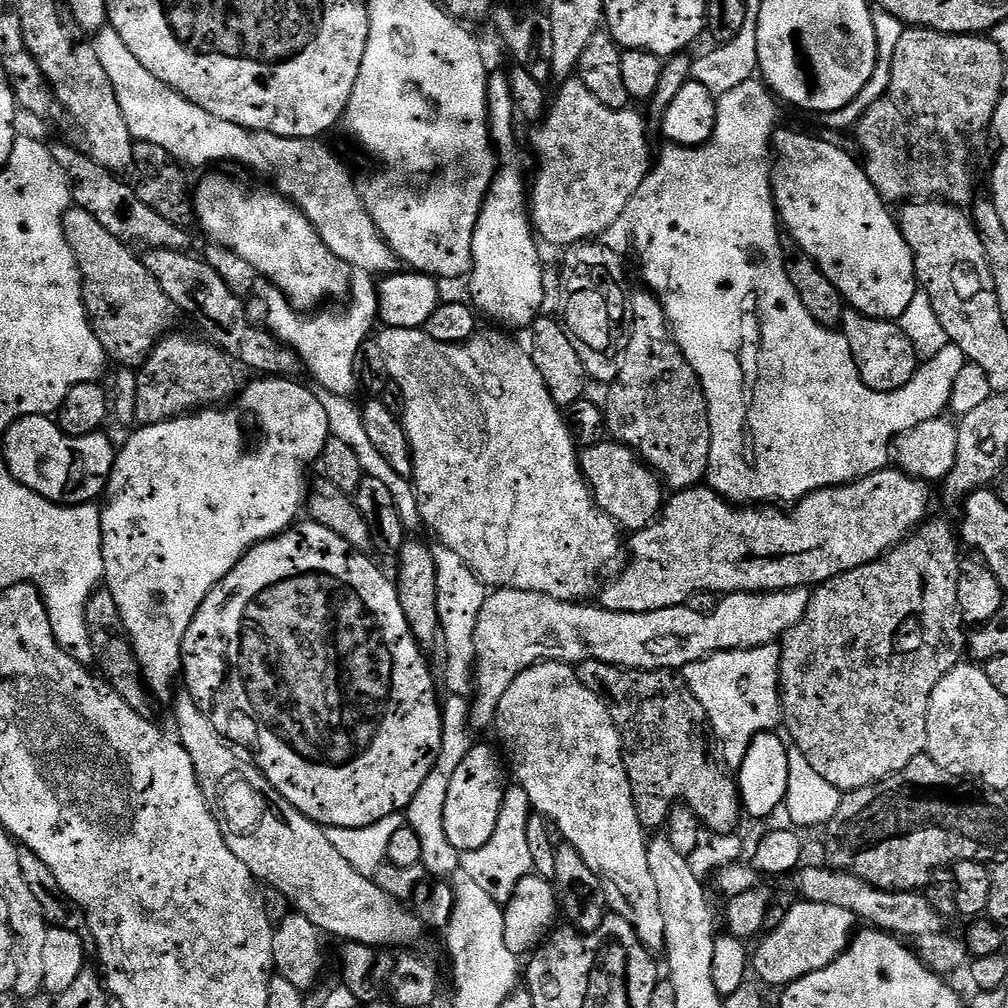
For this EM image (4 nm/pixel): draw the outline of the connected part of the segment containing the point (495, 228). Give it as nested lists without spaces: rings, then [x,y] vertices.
[[[493,71],[488,78],[488,132],[500,165],[476,223],[470,281],[475,311],[481,317],[489,316],[496,323],[493,325],[504,330],[531,329],[544,304],[544,264],[540,261],[541,245],[530,215],[530,184],[524,181],[524,164],[516,149],[516,122],[518,113],[508,77],[504,72]]]

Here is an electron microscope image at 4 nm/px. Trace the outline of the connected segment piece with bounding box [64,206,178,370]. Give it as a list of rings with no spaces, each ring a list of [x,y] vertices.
[[[75,206],[69,208],[64,216],[64,233],[66,242],[70,242],[70,250],[74,250],[78,270],[84,279],[84,308],[88,312],[88,319],[92,322],[92,333],[104,347],[105,357],[111,363],[113,360],[120,368],[138,370],[144,365],[148,355],[155,350],[156,343],[175,329],[172,327],[176,324],[176,316],[178,317],[176,304],[166,298],[163,290],[150,286],[149,281],[140,273],[141,261],[137,257],[136,260],[132,257],[133,249],[110,234],[106,227],[100,226],[93,214],[88,214],[86,210]]]

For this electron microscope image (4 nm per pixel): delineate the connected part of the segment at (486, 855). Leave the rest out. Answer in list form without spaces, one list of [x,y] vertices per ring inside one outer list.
[[[519,786],[507,789],[498,814],[498,822],[494,834],[481,849],[470,850],[460,857],[460,868],[490,894],[502,906],[508,903],[508,899],[514,894],[514,890],[522,878],[526,878],[533,871],[532,868],[532,844],[528,841],[528,812],[533,811],[533,806],[528,800],[526,790]]]

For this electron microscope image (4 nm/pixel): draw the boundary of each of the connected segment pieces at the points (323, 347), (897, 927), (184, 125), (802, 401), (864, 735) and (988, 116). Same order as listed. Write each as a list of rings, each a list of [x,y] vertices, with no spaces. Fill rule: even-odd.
[[[356,272],[352,278],[350,295],[347,297],[348,309],[345,312],[317,311],[309,320],[303,320],[301,313],[274,285],[261,283],[258,296],[268,307],[267,331],[280,343],[293,348],[304,361],[305,371],[326,391],[340,398],[348,398],[359,391],[356,376],[356,356],[364,347],[372,327],[377,327],[380,307],[378,306],[378,284],[368,272]]]
[[[804,866],[791,873],[792,888],[800,895],[797,897],[801,901],[826,906],[842,906],[842,910],[853,912],[857,921],[878,928],[882,932],[890,932],[897,938],[915,938],[922,934],[934,934],[941,931],[942,917],[934,910],[927,895],[919,891],[887,892],[870,886],[862,878],[849,872],[839,872],[831,866],[823,867],[807,868]]]
[[[111,26],[101,28],[95,33],[94,47],[98,62],[102,62],[102,70],[106,70],[106,78],[110,78],[114,86],[118,106],[122,106],[122,114],[126,118],[126,126],[130,126],[133,141],[162,146],[162,150],[189,167],[234,162],[256,172],[267,169],[266,158],[255,145],[253,133],[225,119],[216,118],[154,78],[154,74],[150,74],[150,70],[146,70],[146,66],[142,66],[134,54],[130,54],[126,42],[118,38],[118,30]]]
[[[756,78],[743,82],[729,93],[719,96],[716,101],[716,129],[711,140],[698,148],[665,147],[665,152],[661,156],[659,153],[654,167],[642,182],[642,186],[638,186],[634,198],[628,203],[618,222],[607,228],[602,237],[602,243],[607,248],[613,248],[615,252],[621,254],[627,253],[627,248],[632,244],[637,258],[640,259],[640,272],[648,283],[645,284],[647,291],[653,292],[660,299],[668,323],[672,326],[672,334],[686,362],[694,366],[694,374],[698,374],[700,379],[710,418],[710,462],[707,479],[713,492],[717,492],[725,500],[731,500],[737,506],[792,506],[804,500],[812,492],[823,488],[838,488],[841,484],[851,484],[889,467],[890,453],[893,451],[896,437],[901,436],[903,432],[914,430],[922,422],[943,417],[949,411],[954,382],[966,362],[957,344],[949,342],[936,357],[923,361],[917,367],[914,378],[905,388],[893,392],[875,392],[862,382],[858,374],[858,366],[854,362],[854,354],[850,350],[850,342],[843,331],[825,326],[813,316],[811,307],[800,297],[800,292],[792,284],[792,278],[786,274],[781,225],[775,219],[772,219],[773,221],[744,220],[744,192],[768,194],[772,191],[774,137],[778,127],[776,104],[778,105],[777,97],[773,95],[768,85]],[[748,316],[756,320],[756,356],[744,356],[744,336],[748,336],[748,332],[744,332],[744,320],[748,320]],[[748,368],[756,368],[756,372],[748,376]]]
[[[929,519],[898,547],[891,548],[885,556],[879,556],[877,560],[866,566],[858,566],[846,574],[836,576],[833,580],[819,585],[811,593],[808,609],[802,622],[798,622],[798,626],[794,626],[782,637],[782,643],[779,645],[780,711],[783,727],[785,729],[788,727],[787,739],[796,745],[798,750],[802,750],[807,761],[814,766],[815,773],[822,774],[823,778],[830,782],[830,786],[840,789],[844,794],[890,778],[894,774],[906,770],[906,766],[910,766],[910,762],[914,762],[914,758],[925,755],[928,746],[926,742],[928,711],[934,688],[966,656],[966,632],[964,636],[966,625],[958,606],[958,582],[960,581],[960,565],[962,563],[959,547],[961,548],[961,545],[958,543],[958,536],[953,525],[951,528],[944,520]]]
[[[905,27],[899,33],[900,41],[898,50],[894,50],[894,62],[892,63],[892,77],[890,86],[866,114],[858,121],[854,129],[856,140],[864,151],[862,155],[862,167],[864,173],[870,178],[874,190],[884,201],[892,206],[900,206],[905,202],[919,202],[921,200],[943,200],[945,204],[955,204],[958,208],[967,209],[977,199],[976,193],[976,155],[984,144],[984,131],[992,128],[992,119],[996,113],[996,107],[1001,96],[1005,95],[1004,68],[1006,62],[1002,58],[1002,50],[987,35],[951,36],[948,33],[938,33],[928,28]]]

